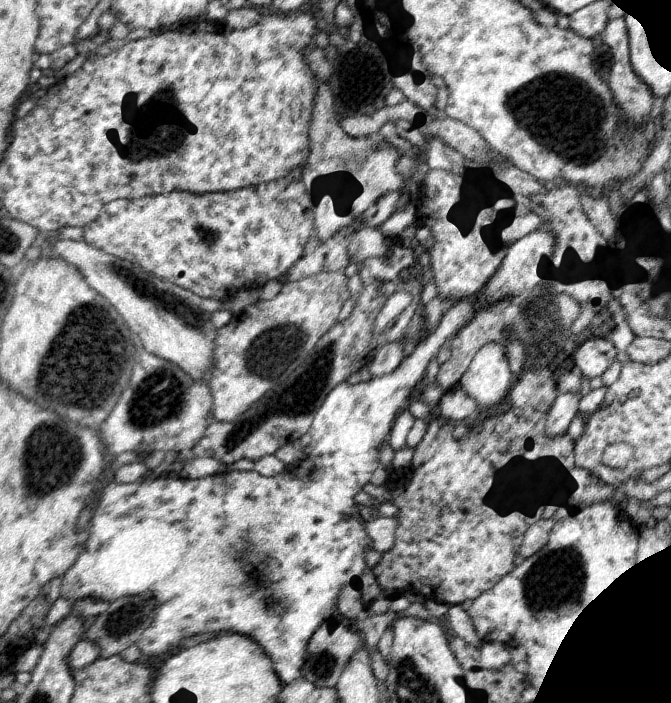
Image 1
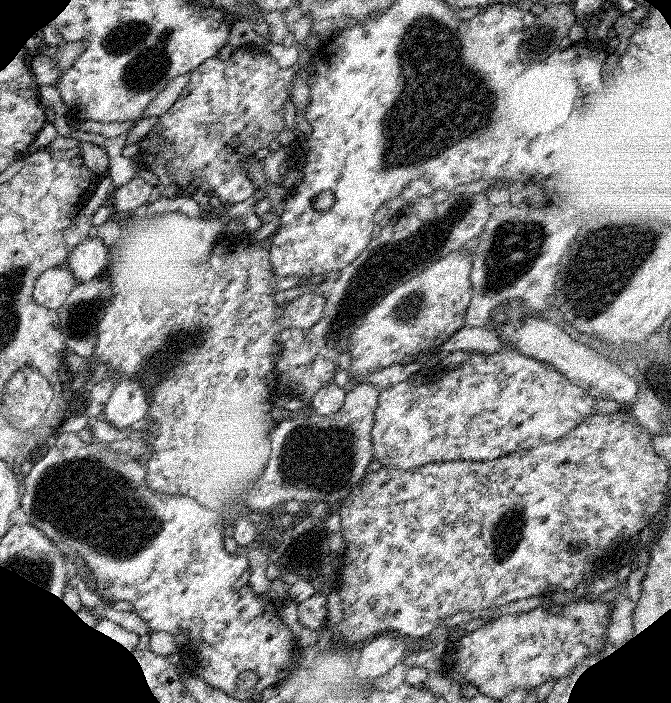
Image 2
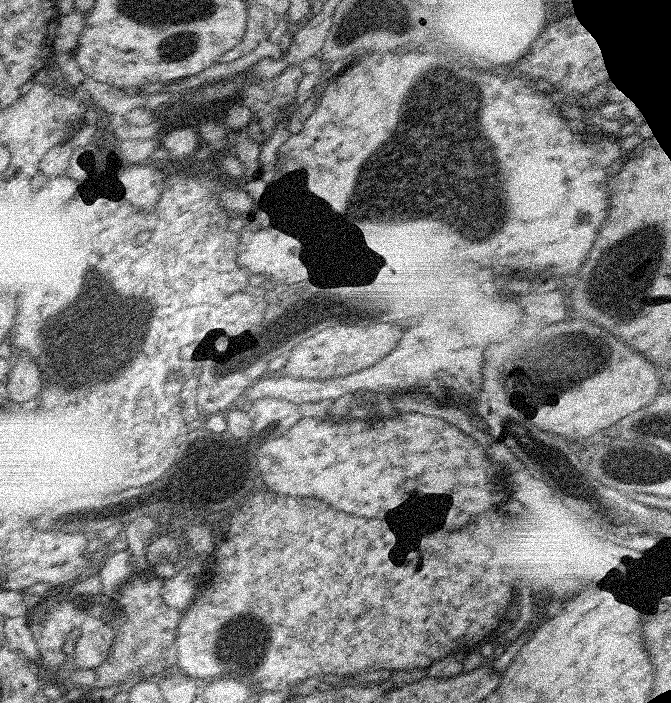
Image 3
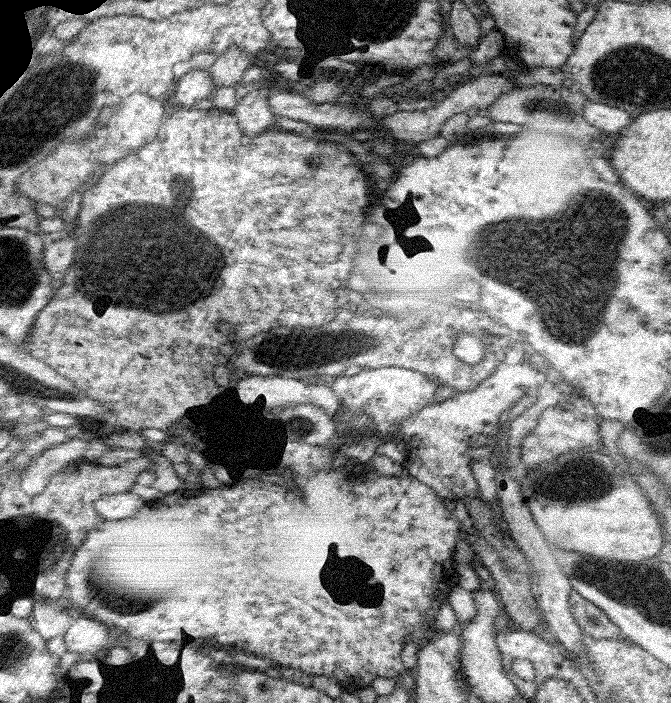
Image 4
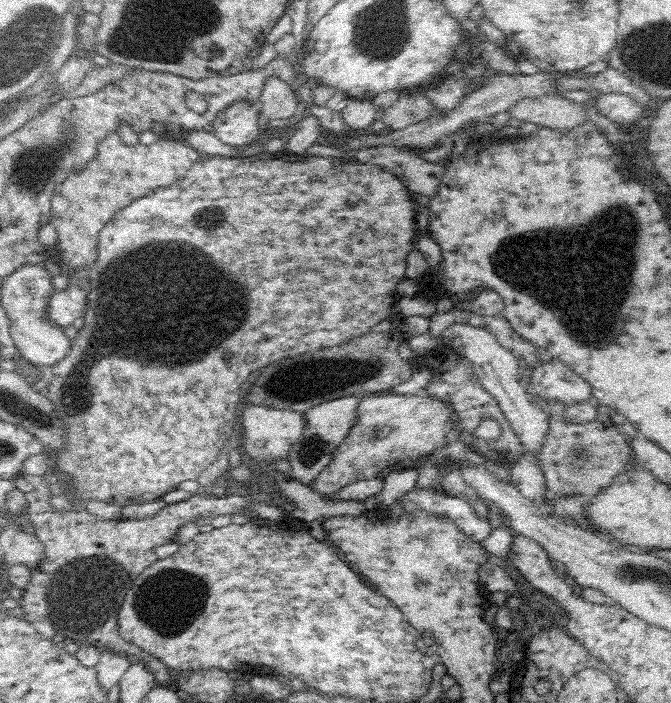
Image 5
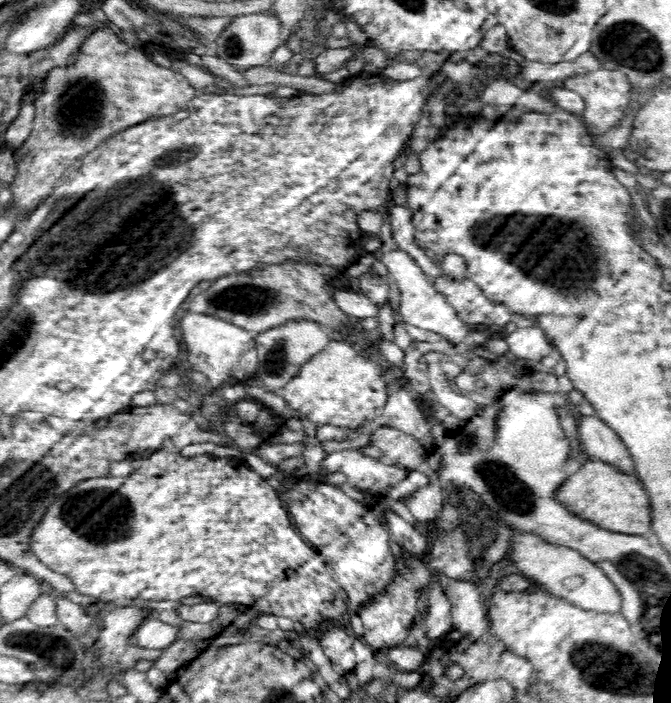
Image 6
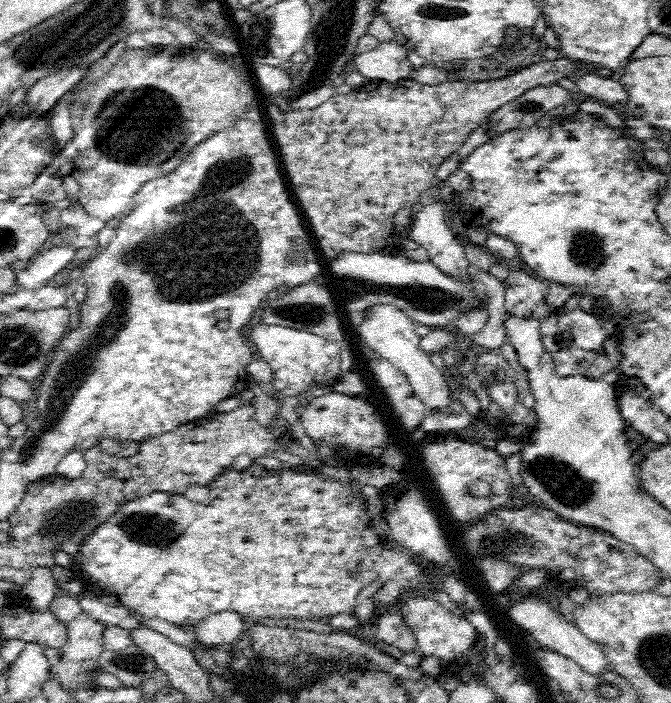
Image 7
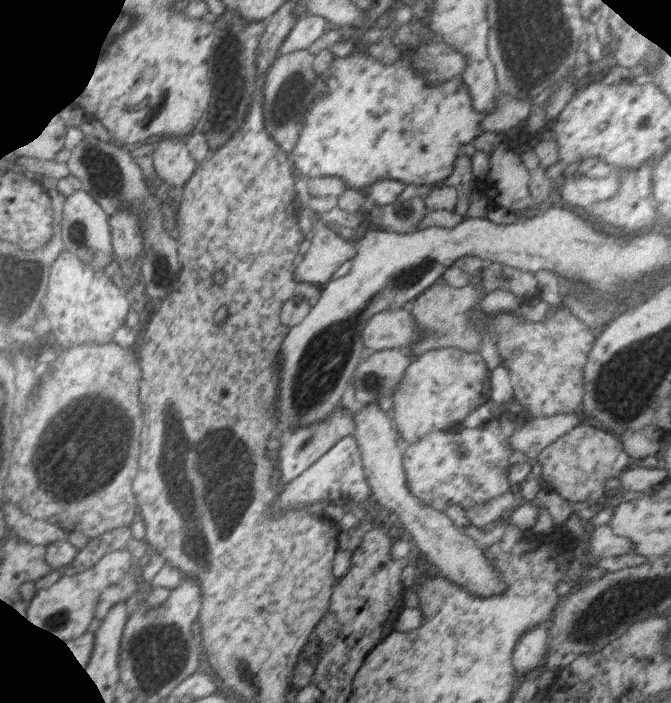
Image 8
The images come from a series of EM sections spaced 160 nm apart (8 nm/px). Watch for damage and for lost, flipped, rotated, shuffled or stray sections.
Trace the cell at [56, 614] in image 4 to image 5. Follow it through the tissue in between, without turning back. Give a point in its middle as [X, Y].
[111, 668]

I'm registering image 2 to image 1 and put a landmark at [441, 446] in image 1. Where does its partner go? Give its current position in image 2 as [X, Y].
[238, 210]

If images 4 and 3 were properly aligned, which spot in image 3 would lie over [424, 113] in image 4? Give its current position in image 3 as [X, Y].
[271, 93]

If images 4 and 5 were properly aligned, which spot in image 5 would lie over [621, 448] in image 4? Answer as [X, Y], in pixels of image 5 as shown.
[653, 460]

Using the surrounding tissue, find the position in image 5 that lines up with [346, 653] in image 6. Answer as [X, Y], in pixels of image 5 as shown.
[440, 702]

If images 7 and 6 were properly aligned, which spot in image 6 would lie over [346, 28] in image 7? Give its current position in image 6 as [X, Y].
[324, 24]

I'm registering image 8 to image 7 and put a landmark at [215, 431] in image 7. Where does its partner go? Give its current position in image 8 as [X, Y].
[360, 571]

